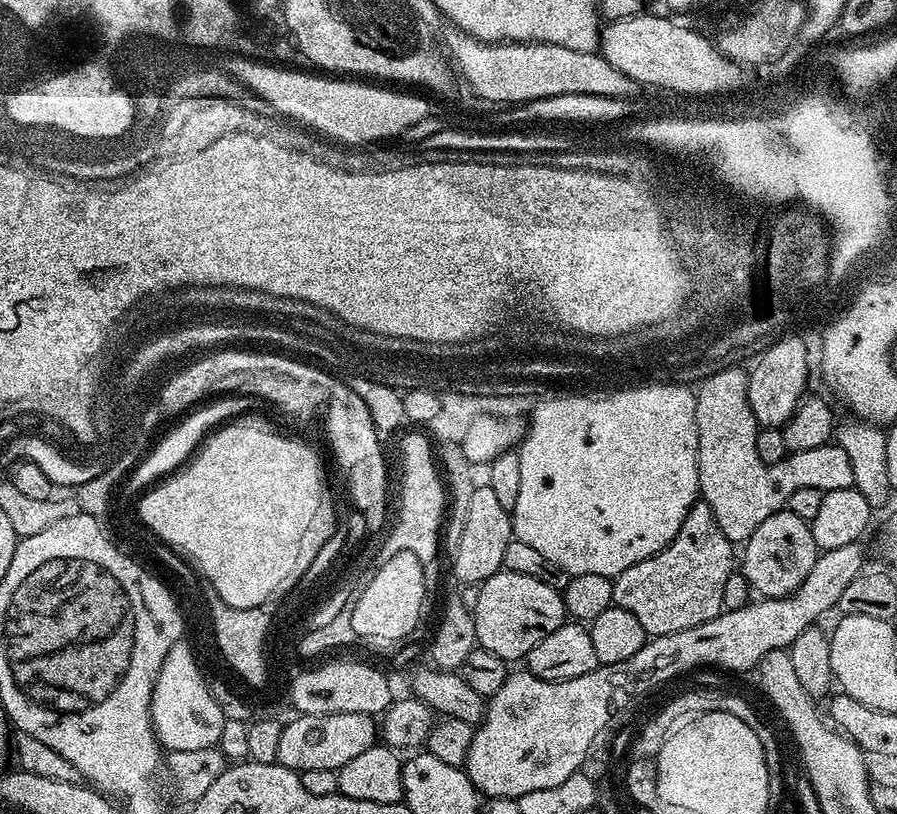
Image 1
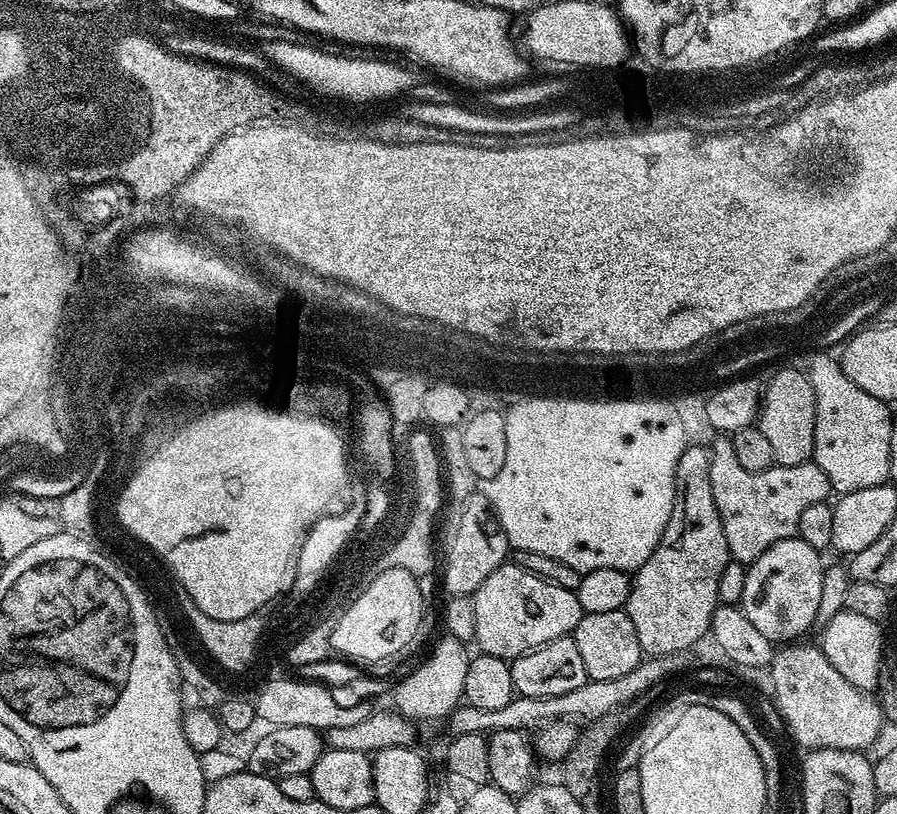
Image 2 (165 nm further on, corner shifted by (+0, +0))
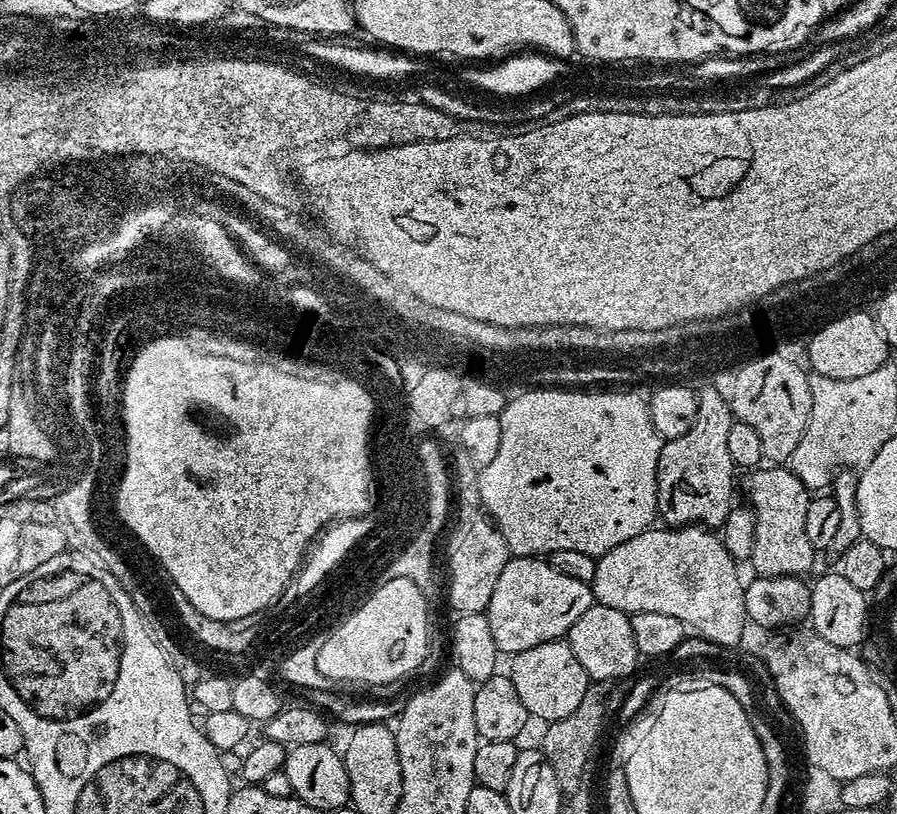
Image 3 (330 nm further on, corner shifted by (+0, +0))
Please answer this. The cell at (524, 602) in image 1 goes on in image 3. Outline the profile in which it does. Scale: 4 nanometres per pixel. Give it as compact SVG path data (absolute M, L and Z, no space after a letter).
M512 556L506 566L502 566L498 582L494 582L486 615L497 649L501 653L515 654L542 642L567 637L570 626L574 626L574 622L578 622L578 618L582 618L593 603L591 584L561 574L548 564L547 559Z

